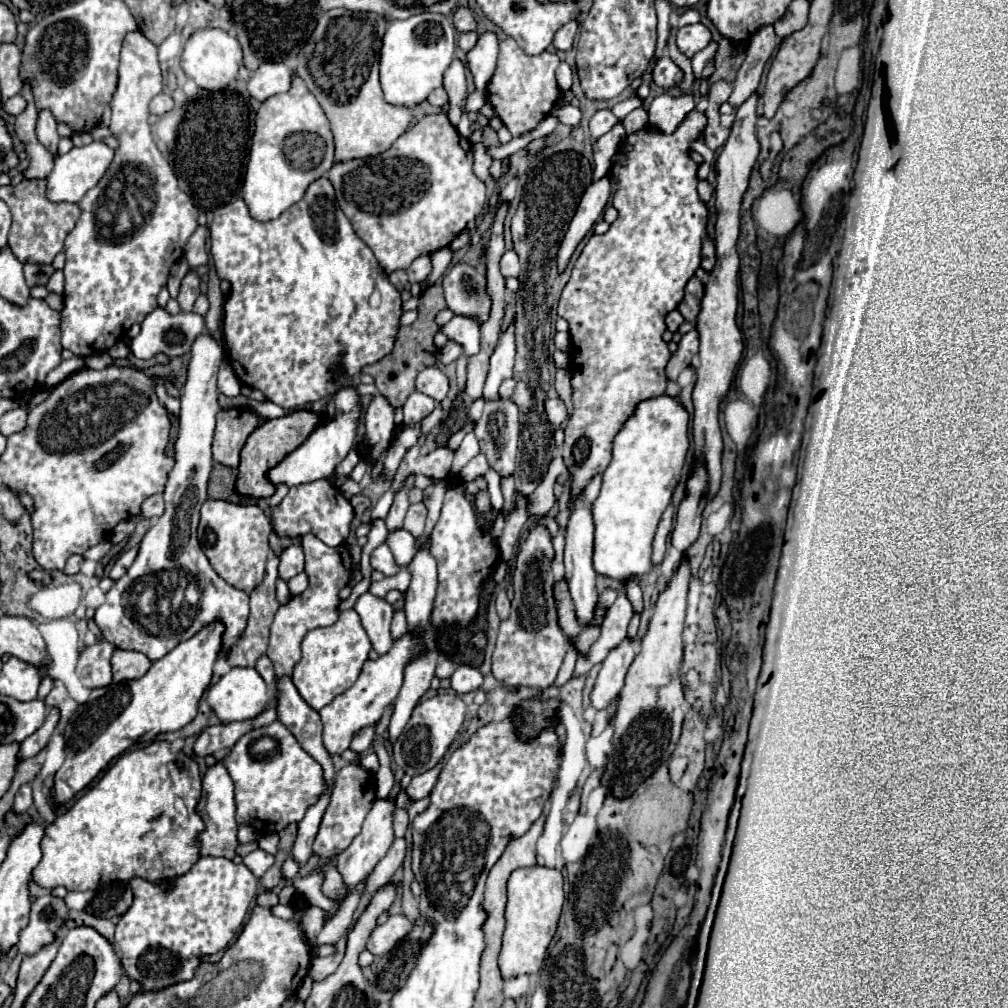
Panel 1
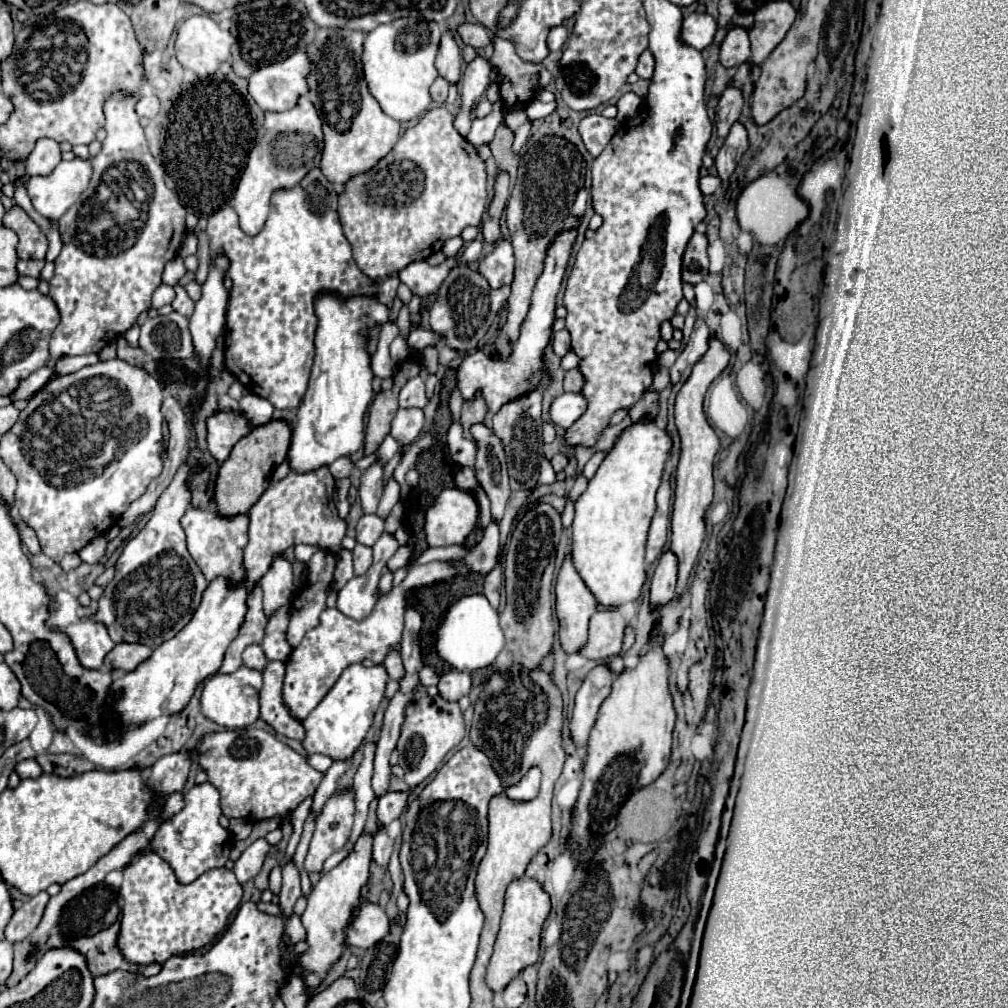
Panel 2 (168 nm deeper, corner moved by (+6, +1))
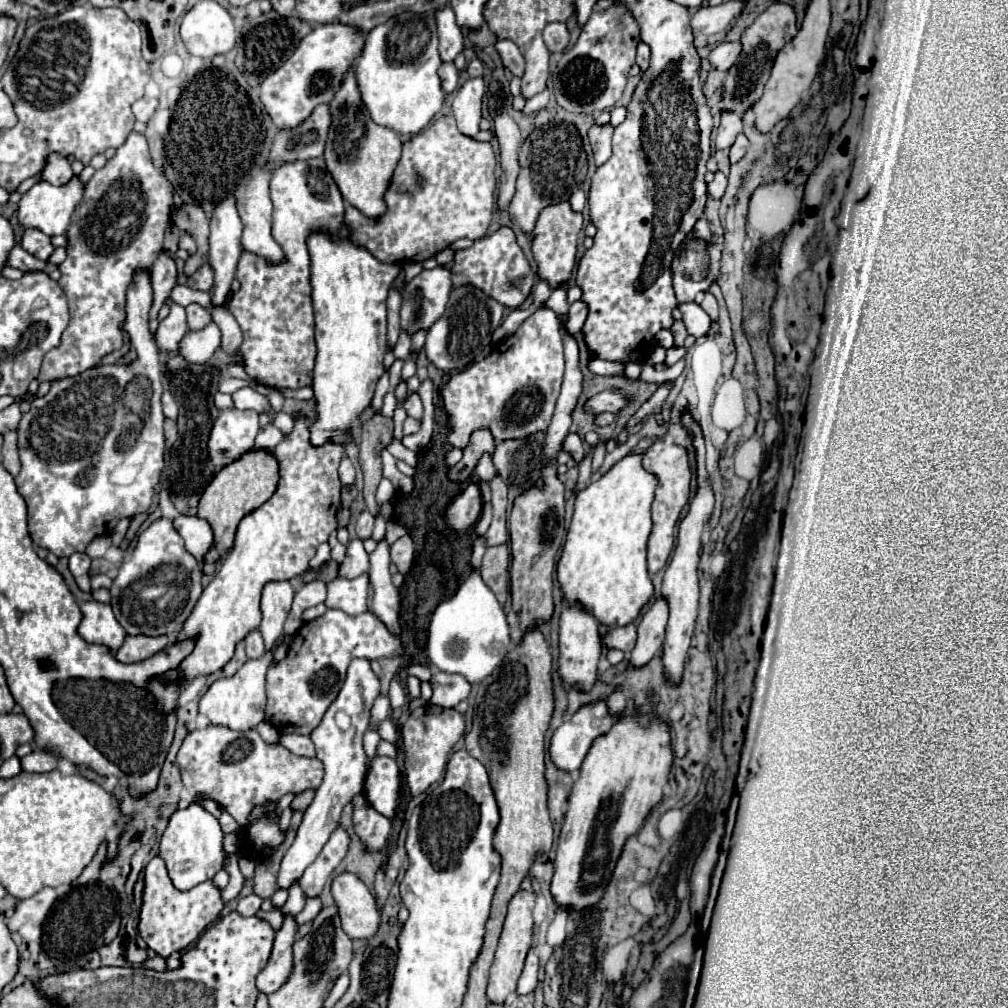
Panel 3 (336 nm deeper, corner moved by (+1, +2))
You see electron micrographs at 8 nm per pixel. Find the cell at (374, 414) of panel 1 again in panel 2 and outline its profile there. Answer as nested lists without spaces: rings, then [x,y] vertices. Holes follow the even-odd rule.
[[[374,463],[372,467],[366,469],[360,485],[360,501],[362,501],[362,513],[376,513],[376,507],[382,497],[382,463]]]

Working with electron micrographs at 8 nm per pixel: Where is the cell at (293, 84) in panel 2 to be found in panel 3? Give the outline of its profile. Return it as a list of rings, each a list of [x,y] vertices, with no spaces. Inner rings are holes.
[[[319,24],[317,28],[313,28],[311,34],[307,34],[307,38],[303,38],[303,42],[297,46],[295,54],[273,74],[269,74],[259,86],[261,102],[271,120],[275,122],[275,126],[277,128],[299,126],[299,122],[303,122],[303,118],[307,118],[307,114],[311,114],[311,110],[317,104],[331,102],[335,86],[339,86],[343,74],[347,72],[347,66],[353,64],[361,48],[363,38],[351,26]]]

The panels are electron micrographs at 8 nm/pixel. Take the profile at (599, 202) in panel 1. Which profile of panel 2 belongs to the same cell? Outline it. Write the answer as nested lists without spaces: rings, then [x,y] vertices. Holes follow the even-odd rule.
[[[568,217],[562,225],[562,233],[554,239],[552,247],[548,249],[546,255],[546,265],[544,271],[538,279],[538,283],[534,285],[532,291],[532,301],[530,301],[530,311],[520,327],[520,337],[512,347],[512,353],[506,359],[498,359],[498,357],[488,357],[482,351],[476,351],[474,355],[468,355],[456,373],[456,387],[462,393],[464,401],[472,401],[474,393],[480,391],[488,409],[492,413],[498,413],[502,409],[502,405],[510,403],[510,399],[518,399],[522,395],[528,395],[536,389],[542,389],[550,383],[550,375],[548,375],[548,367],[546,367],[546,357],[544,351],[548,347],[548,343],[552,341],[552,325],[554,325],[554,309],[556,309],[556,295],[560,291],[562,285],[562,277],[566,273],[566,265],[568,265],[568,257],[570,257],[570,249],[572,243],[576,239],[576,231],[578,231],[580,219],[576,217]]]

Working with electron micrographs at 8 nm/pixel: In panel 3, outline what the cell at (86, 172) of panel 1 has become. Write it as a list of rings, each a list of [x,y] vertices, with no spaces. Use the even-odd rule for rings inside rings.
[[[73,176],[67,184],[61,184],[61,186],[53,186],[49,182],[37,182],[29,192],[23,194],[19,202],[19,222],[23,224],[23,228],[39,228],[47,236],[65,234],[69,226],[69,218],[75,206],[83,198],[83,190],[85,190],[85,184],[79,180],[79,176]]]

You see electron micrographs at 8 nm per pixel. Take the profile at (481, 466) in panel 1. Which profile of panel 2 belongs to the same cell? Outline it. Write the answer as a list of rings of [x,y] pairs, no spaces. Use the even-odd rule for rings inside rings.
[[[464,467],[462,471],[456,473],[456,485],[460,489],[466,489],[466,491],[476,491],[478,489],[478,479],[476,479],[476,475],[474,475],[472,469]]]

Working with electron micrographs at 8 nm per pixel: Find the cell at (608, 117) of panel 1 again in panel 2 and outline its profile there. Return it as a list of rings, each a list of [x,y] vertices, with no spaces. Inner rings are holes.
[[[592,113],[580,121],[580,135],[592,157],[598,157],[604,151],[606,143],[612,139],[618,125],[620,123],[616,119],[606,119],[598,113]]]

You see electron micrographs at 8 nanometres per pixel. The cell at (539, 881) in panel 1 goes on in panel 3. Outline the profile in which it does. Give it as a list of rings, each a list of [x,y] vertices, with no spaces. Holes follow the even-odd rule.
[[[519,890],[509,902],[509,912],[499,938],[499,946],[495,952],[495,962],[491,966],[491,976],[487,986],[487,998],[491,1002],[497,1002],[497,1004],[505,1002],[505,998],[517,988],[517,980],[521,976],[527,952],[531,948],[531,940],[533,940],[533,906],[535,906],[535,892],[527,892],[527,890]]]

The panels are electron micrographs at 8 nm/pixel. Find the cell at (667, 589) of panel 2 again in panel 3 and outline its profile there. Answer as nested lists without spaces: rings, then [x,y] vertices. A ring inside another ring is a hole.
[[[659,596],[651,604],[651,608],[645,612],[641,624],[637,626],[639,638],[637,638],[637,644],[635,644],[631,658],[629,658],[629,662],[633,666],[647,664],[661,650],[667,618],[669,618],[669,604],[663,596]]]

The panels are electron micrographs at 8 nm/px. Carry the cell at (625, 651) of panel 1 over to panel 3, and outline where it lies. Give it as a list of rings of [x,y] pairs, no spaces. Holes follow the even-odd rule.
[[[607,698],[581,706],[567,722],[563,722],[551,738],[551,758],[561,770],[577,770],[591,748],[591,742],[613,726]]]

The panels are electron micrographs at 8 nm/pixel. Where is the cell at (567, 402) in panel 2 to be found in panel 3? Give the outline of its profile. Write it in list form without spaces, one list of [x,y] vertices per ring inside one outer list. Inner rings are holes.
[[[605,390],[605,392],[599,392],[597,396],[589,398],[583,408],[587,412],[591,412],[593,416],[597,414],[603,414],[603,412],[613,412],[617,414],[621,410],[621,406],[629,404],[629,396],[627,394],[621,394],[621,392],[611,392],[611,390]]]

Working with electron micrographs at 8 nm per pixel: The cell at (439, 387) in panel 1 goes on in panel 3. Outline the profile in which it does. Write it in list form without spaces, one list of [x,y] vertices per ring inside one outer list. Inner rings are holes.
[[[411,392],[411,394],[405,398],[403,408],[405,408],[407,416],[411,416],[411,418],[417,418],[417,420],[419,420],[419,418],[423,416],[423,402],[421,402],[421,398],[419,398],[417,392]]]

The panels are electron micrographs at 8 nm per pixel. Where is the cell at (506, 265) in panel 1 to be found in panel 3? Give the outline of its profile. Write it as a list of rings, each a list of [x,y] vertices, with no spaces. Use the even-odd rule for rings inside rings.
[[[499,228],[495,234],[475,240],[471,248],[457,250],[451,274],[453,274],[455,286],[463,286],[463,284],[479,286],[485,294],[491,294],[491,298],[495,298],[497,302],[503,302],[503,306],[509,306],[509,308],[517,308],[527,298],[533,286],[531,266],[523,250],[519,248],[511,228]]]

